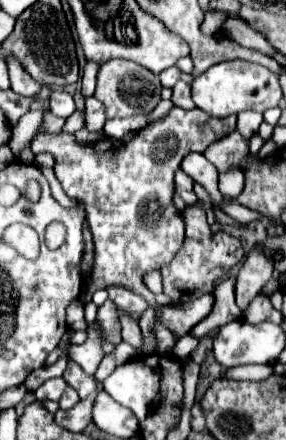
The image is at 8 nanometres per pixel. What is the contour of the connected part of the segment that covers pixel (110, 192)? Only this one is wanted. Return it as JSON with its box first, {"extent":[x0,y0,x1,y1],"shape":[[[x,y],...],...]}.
{"extent":[31,106,231,339],"shape":[[[173,106],[171,112],[165,118],[155,120],[153,124],[149,124],[147,128],[143,128],[139,132],[129,132],[119,140],[103,136],[95,144],[79,144],[77,138],[73,134],[67,134],[67,132],[39,134],[39,136],[33,138],[31,146],[33,146],[35,154],[39,154],[39,152],[53,154],[55,176],[59,178],[65,194],[85,206],[85,216],[87,216],[87,222],[89,222],[91,232],[93,232],[95,264],[93,264],[91,280],[87,282],[87,292],[85,292],[85,296],[81,296],[81,302],[89,302],[97,288],[107,288],[107,286],[113,286],[113,284],[133,288],[133,292],[145,296],[145,300],[153,306],[154,311],[161,311],[161,320],[165,320],[167,328],[178,339],[188,334],[193,326],[207,316],[207,312],[213,304],[213,294],[194,297],[179,306],[165,305],[159,307],[158,304],[155,304],[153,292],[149,292],[143,284],[143,274],[149,268],[161,268],[161,264],[171,260],[173,254],[183,244],[185,226],[183,226],[181,214],[173,206],[173,174],[179,168],[181,160],[191,152],[205,152],[215,140],[221,140],[229,132],[231,130],[219,118],[213,118],[199,108],[183,110],[179,106]]]}

